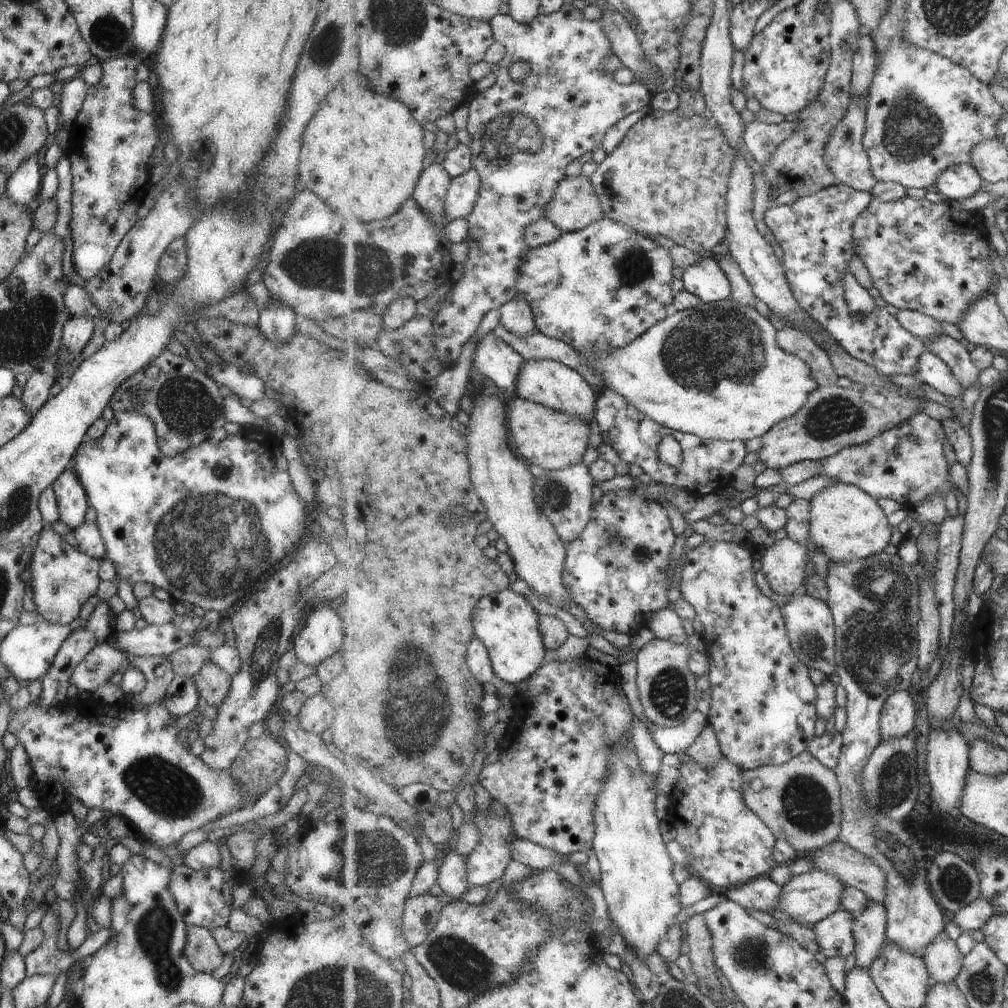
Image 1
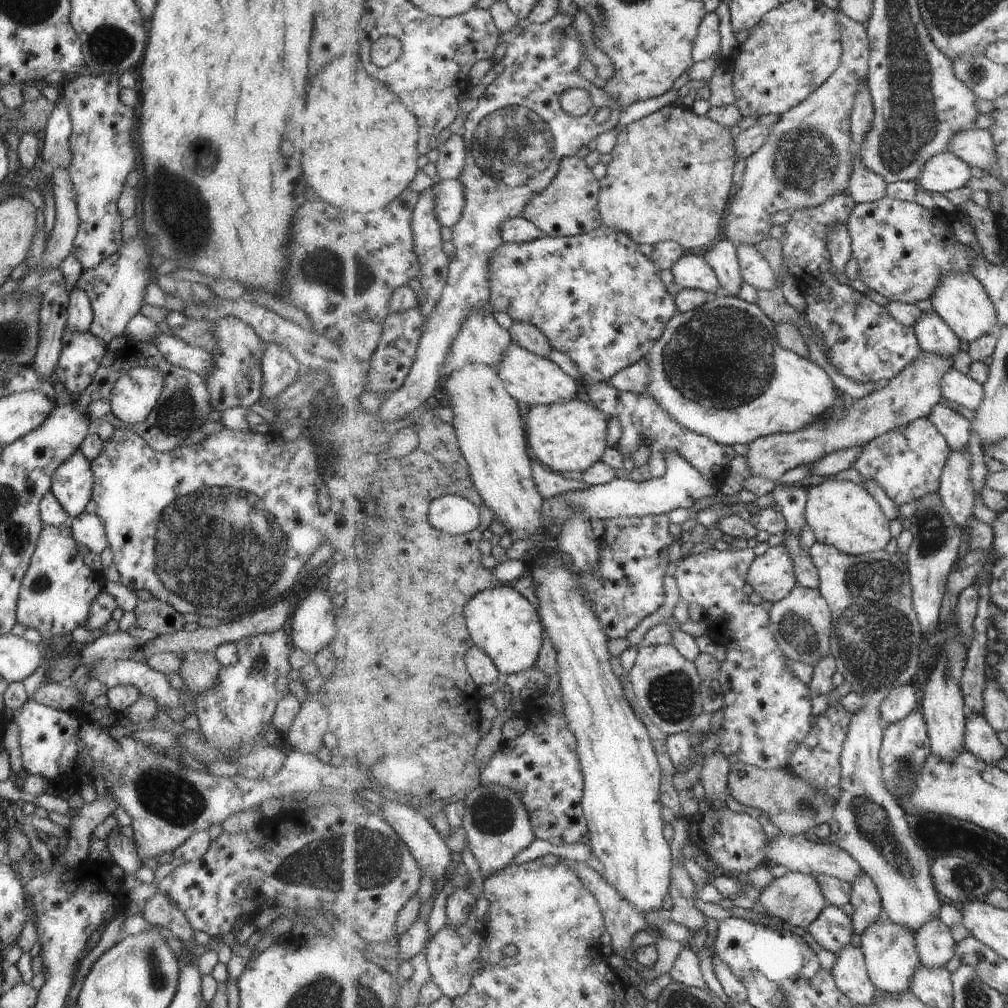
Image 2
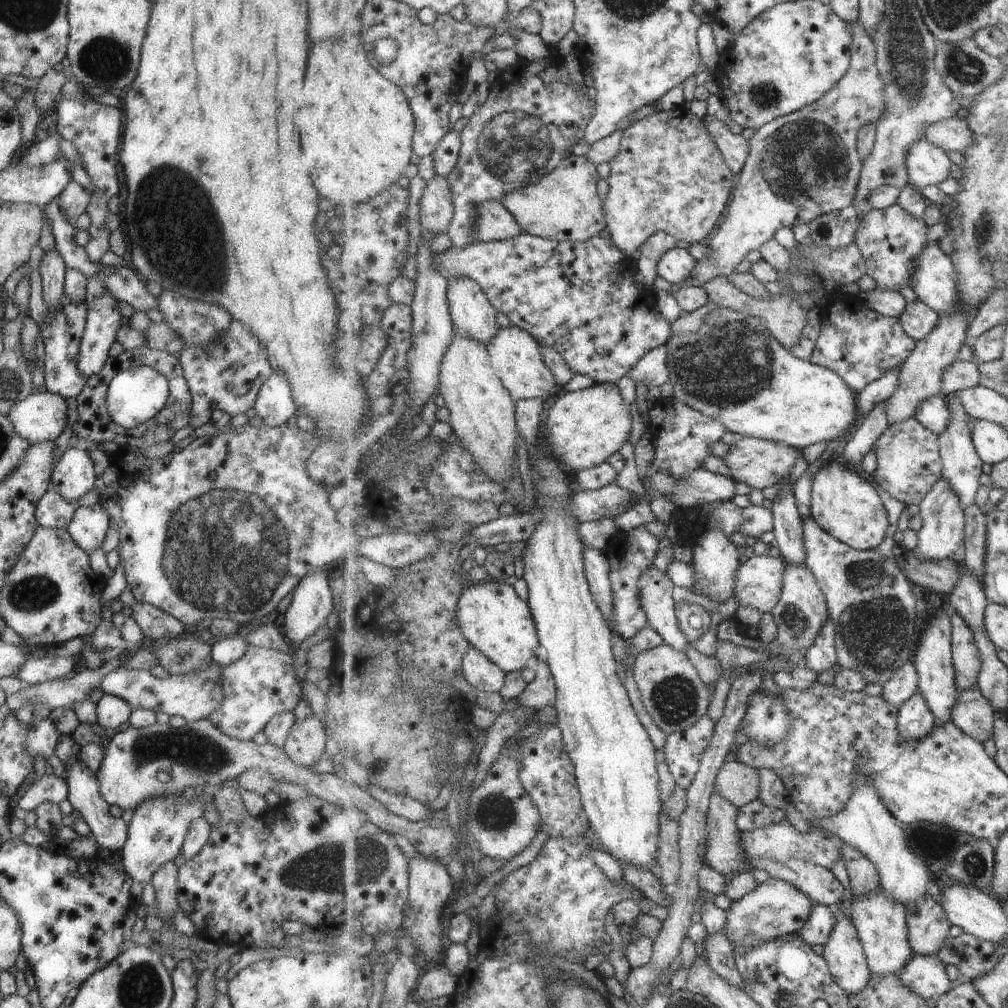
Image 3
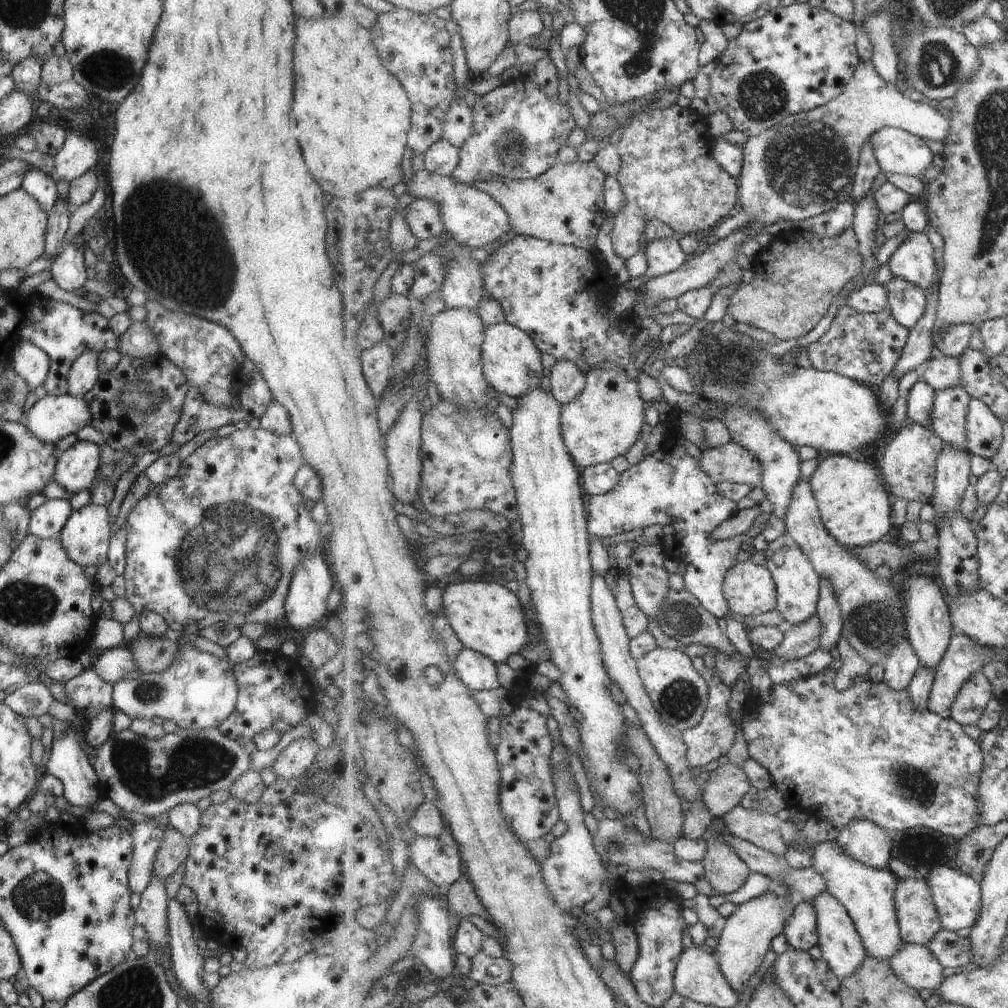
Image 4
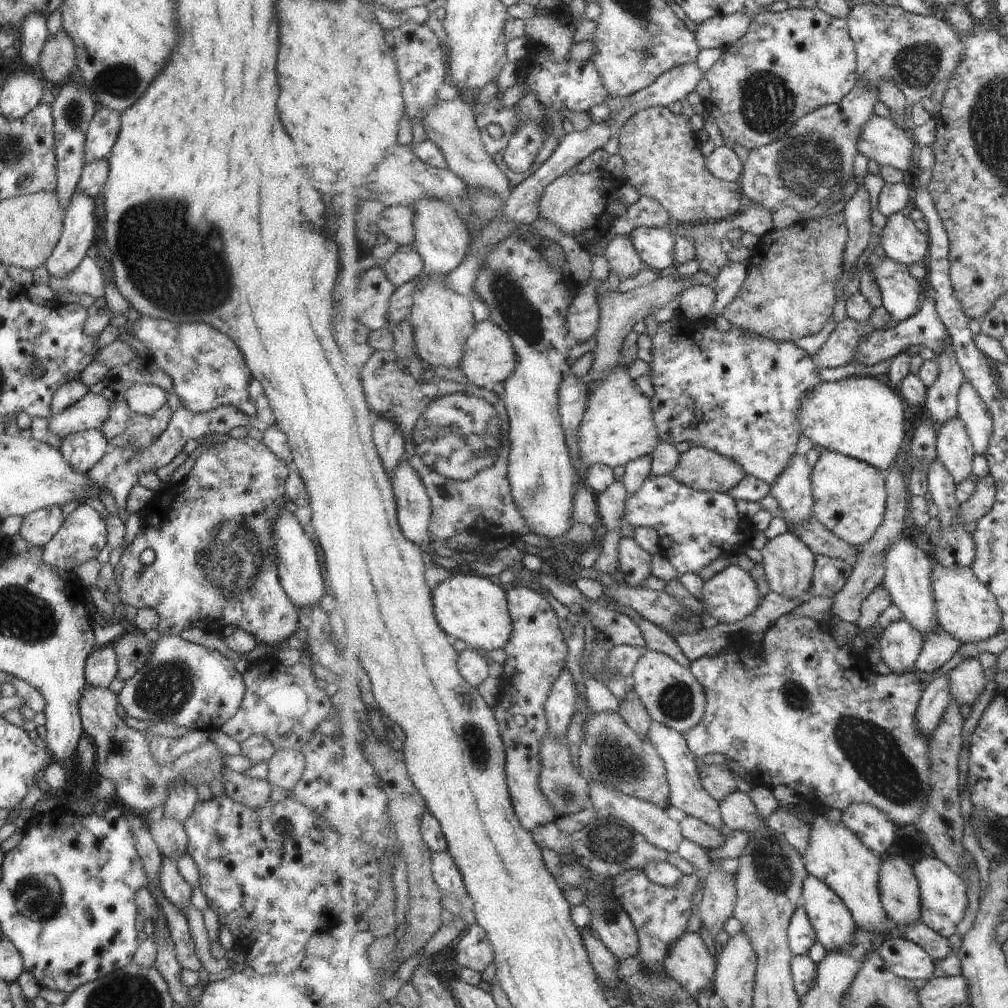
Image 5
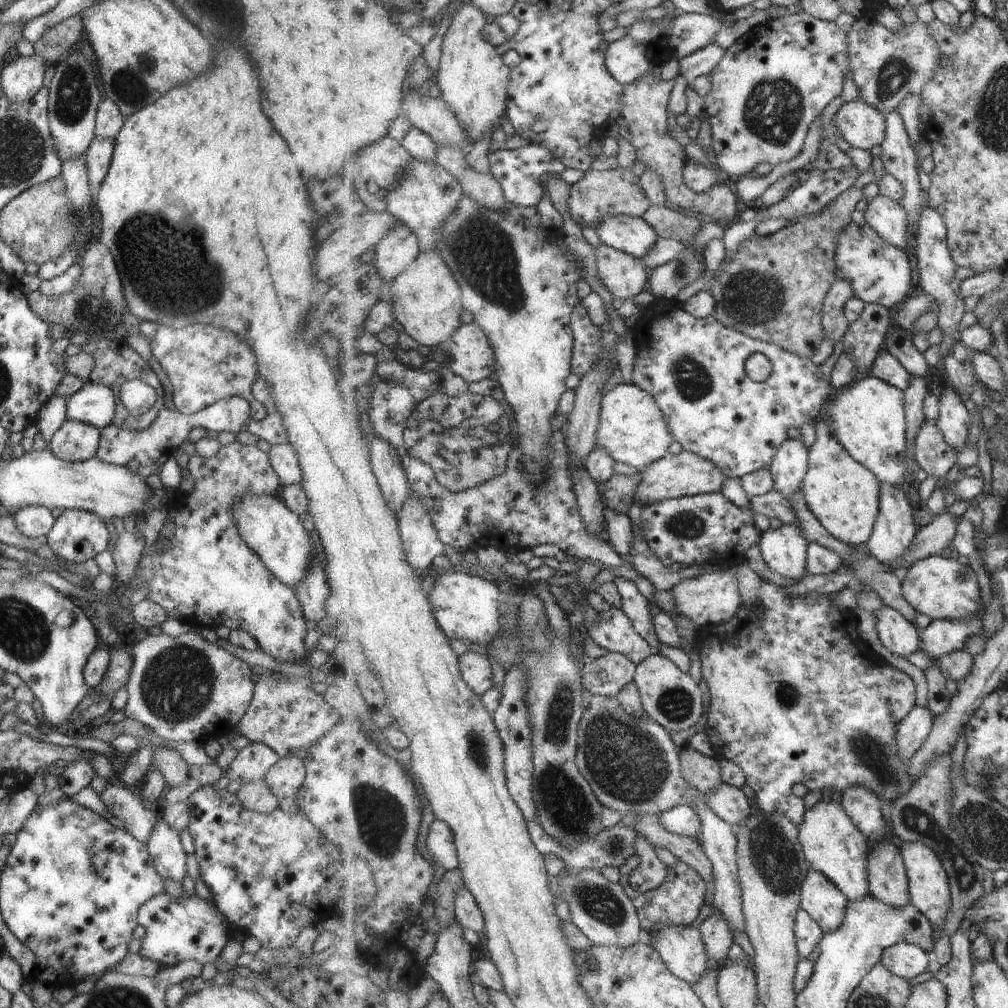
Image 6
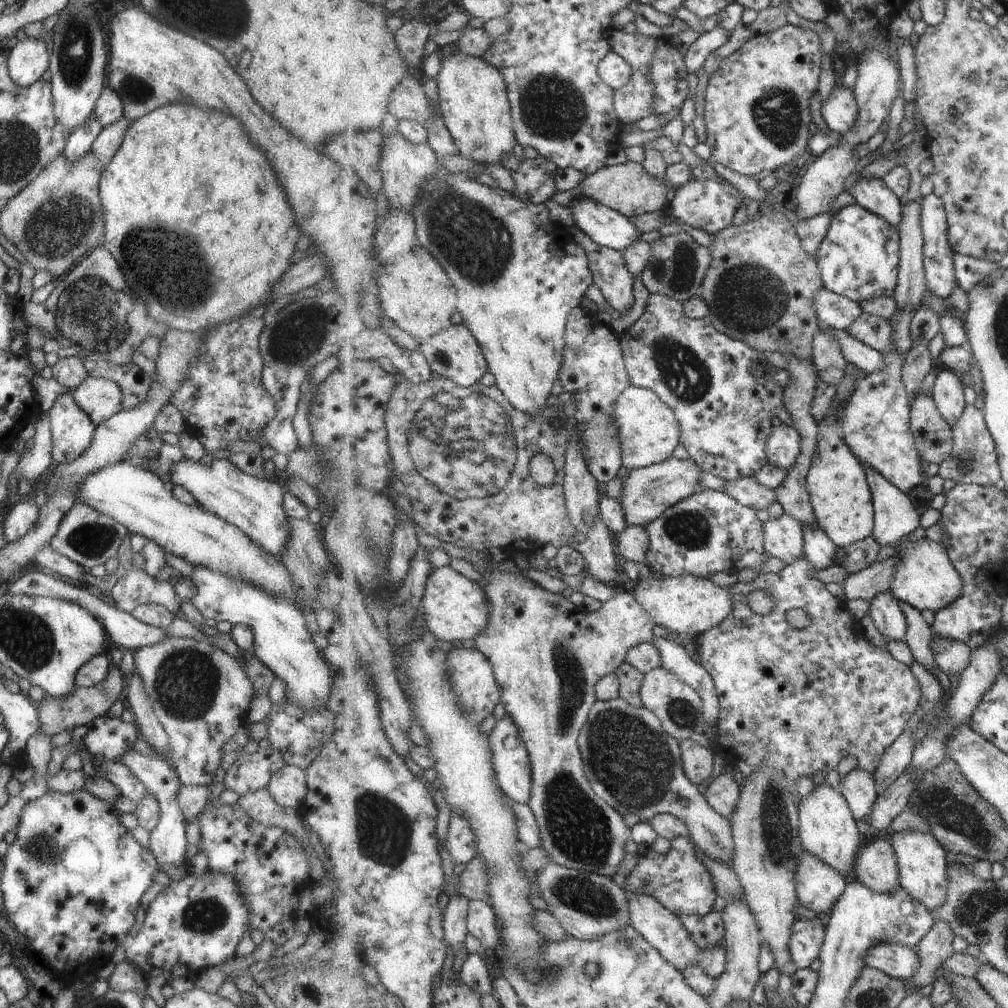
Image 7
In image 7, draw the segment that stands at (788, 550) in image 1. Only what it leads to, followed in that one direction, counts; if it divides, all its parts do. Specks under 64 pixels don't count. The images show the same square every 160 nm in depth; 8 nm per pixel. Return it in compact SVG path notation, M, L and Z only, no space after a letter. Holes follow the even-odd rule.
M653 574L641 576L633 595L659 628L667 627L669 631L685 634L689 639L699 638L734 612L734 602L729 590L720 588L711 579L691 575L662 579L655 578Z

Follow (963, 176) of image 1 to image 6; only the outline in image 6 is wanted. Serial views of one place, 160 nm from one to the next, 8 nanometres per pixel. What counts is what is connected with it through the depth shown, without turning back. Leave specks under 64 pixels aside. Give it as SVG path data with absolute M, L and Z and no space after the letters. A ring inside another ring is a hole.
M859 99L842 104L834 118L835 124L843 132L845 145L870 151L874 146L882 146L887 138L885 115Z

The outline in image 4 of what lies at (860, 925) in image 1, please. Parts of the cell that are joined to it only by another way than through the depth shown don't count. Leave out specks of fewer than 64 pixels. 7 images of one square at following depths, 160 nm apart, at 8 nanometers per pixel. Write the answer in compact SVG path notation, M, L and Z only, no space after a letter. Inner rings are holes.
M857 820L840 830L839 846L851 856L871 868L889 868L891 838L885 829L871 820Z

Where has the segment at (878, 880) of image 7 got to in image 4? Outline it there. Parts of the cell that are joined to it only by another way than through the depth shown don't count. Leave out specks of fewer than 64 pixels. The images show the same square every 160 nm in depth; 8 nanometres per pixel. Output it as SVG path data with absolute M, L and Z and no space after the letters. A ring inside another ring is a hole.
M919 878L898 880L898 918L906 944L928 946L929 942L943 932L933 894L926 882Z

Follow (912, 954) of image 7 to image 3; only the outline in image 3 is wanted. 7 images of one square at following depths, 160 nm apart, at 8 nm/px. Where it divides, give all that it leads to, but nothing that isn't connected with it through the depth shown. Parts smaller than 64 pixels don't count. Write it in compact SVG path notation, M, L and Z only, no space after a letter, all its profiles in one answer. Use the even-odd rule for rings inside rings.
M915 953L910 964L899 975L899 979L923 998L937 1000L951 992L956 983L949 980L945 966L946 963L937 956Z

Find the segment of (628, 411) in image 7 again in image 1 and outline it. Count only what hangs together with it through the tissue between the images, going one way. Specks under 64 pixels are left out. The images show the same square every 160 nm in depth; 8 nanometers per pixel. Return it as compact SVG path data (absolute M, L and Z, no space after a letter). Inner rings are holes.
M519 396L509 397L507 414L513 448L528 464L536 464L549 471L562 471L577 463L583 463L591 438L589 423L565 411L521 399Z

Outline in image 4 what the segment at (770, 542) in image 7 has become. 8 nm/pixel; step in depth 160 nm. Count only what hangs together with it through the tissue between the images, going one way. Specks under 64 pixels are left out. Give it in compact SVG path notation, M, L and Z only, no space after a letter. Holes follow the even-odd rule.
M787 533L778 540L768 543L764 553L766 568L769 568L771 574L774 575L775 585L778 587L777 610L779 610L779 614L783 614L788 626L799 626L799 624L815 618L818 614L822 578L815 571L802 548Z

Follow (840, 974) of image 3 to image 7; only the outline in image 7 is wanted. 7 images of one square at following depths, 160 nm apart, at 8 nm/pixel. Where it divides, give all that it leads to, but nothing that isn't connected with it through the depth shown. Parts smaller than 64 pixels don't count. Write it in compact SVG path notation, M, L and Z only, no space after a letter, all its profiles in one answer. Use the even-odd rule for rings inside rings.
M804 850L795 875L798 899L817 914L829 912L848 885L843 877L838 870L823 862L823 859Z

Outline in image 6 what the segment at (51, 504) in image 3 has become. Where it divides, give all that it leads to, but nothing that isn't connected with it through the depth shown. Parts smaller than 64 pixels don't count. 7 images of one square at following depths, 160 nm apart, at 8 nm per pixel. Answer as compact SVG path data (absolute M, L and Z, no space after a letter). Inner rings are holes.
M27 506L23 510L17 510L11 516L19 533L27 538L46 536L55 520L51 509L41 506Z

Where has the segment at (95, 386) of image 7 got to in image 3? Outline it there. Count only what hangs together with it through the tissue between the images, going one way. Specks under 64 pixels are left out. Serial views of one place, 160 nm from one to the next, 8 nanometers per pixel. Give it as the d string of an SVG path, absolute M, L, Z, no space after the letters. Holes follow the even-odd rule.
M48 391L30 393L15 402L5 418L27 443L55 440L68 423L65 398Z

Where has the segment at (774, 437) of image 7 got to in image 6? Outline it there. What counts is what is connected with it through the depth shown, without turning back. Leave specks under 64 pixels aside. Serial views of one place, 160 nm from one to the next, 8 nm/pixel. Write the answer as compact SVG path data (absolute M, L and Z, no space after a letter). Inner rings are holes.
M789 439L775 454L769 469L775 489L787 500L803 493L803 484L810 469L810 450L801 439Z

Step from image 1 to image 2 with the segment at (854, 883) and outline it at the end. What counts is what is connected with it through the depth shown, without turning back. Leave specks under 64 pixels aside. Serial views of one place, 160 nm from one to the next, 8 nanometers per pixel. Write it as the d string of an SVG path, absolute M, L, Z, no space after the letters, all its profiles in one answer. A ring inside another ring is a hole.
M780 833L774 839L770 839L770 843L766 847L766 858L768 865L782 865L786 867L787 870L804 873L805 875L819 872L820 874L836 877L851 884L858 877L861 877L861 874L865 873L860 868L859 862L856 862L849 852L842 850L832 842L829 844L821 844L821 842L807 840L803 835Z

